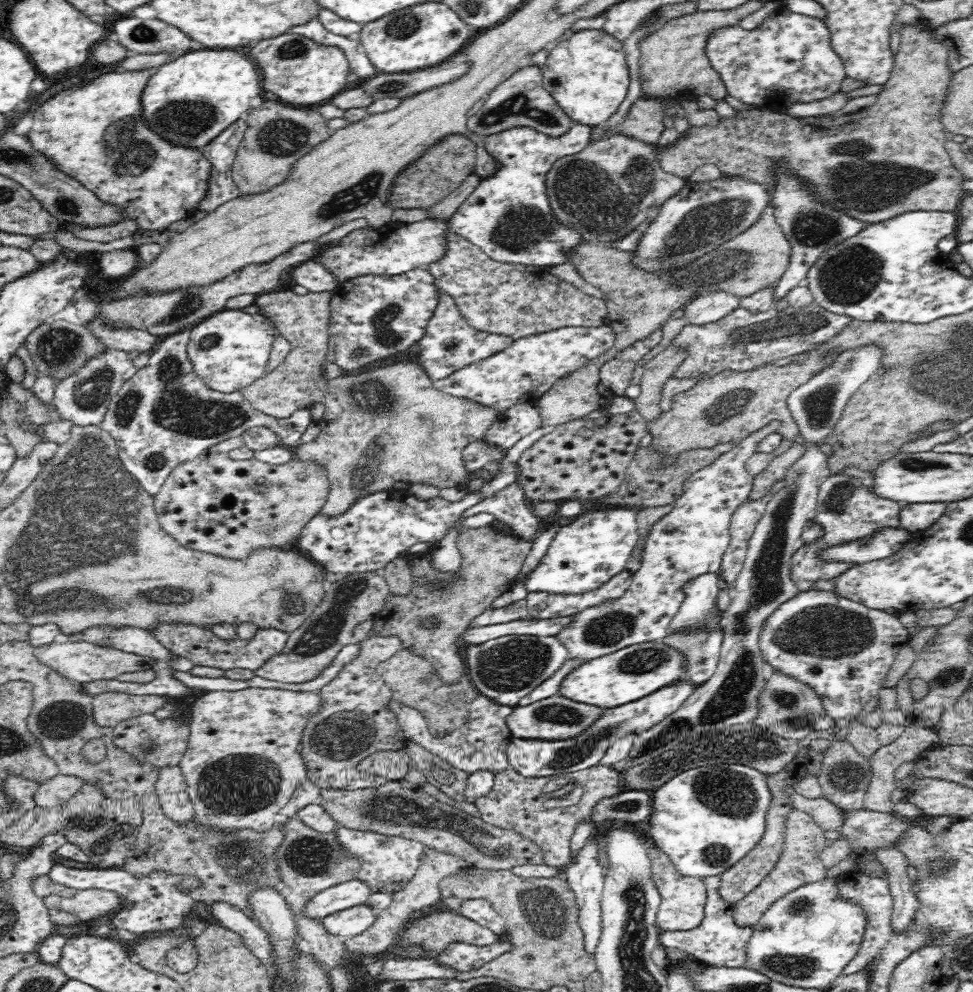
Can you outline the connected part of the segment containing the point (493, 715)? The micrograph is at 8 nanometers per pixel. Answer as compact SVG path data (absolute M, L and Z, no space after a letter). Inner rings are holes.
M478 692L467 706L466 722L457 729L450 730L450 734L434 736L425 721L424 715L415 707L406 706L404 703L393 699L388 702L388 707L400 723L403 735L410 741L418 743L429 750L438 759L447 760L458 770L472 774L476 771L488 770L496 774L498 771L509 767L506 750L513 737L506 725L506 720L513 707L501 705Z

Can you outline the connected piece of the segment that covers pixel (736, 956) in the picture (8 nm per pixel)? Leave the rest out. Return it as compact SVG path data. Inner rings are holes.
M707 877L703 880L707 891L705 915L700 926L693 930L660 932L659 941L666 949L678 949L691 954L702 965L725 966L726 968L748 968L746 946L753 934L752 927L740 927L734 922L734 904L728 903L719 894L721 878Z

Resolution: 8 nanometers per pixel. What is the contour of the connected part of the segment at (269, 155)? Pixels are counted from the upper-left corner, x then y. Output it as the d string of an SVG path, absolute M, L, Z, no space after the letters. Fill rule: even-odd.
M263 102L257 109L248 111L244 119L246 132L231 168L234 183L241 194L258 194L286 182L287 172L293 164L317 144L330 138L332 133L327 127L327 119L316 107Z

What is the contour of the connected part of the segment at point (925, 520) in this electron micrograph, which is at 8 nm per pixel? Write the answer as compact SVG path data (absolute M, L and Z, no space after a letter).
M946 502L906 504L900 510L901 528L914 533L930 528L946 510Z

